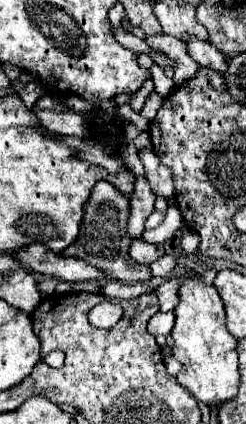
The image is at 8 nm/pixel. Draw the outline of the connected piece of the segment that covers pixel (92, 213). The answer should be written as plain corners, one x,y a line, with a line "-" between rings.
99,181
91,193
89,203
85,205
85,217
81,223
81,235
79,239
69,245
61,255
63,257
75,257
83,259
85,263
101,269
107,277
119,279
119,281
149,281
151,269
147,265
135,265
129,257
129,243
131,239
127,237
127,219
129,219
129,199
121,195
111,183

